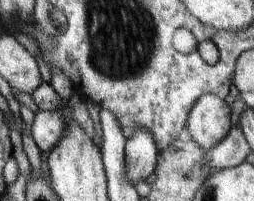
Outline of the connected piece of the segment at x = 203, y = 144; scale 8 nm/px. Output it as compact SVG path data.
M202 95L190 110L185 128L200 149L207 152L228 135L233 125L231 111L230 105L221 97Z

